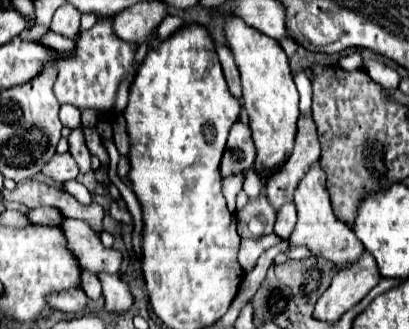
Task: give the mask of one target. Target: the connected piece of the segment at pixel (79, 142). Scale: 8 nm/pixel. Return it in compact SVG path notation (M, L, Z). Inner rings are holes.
M74 128L72 134L70 134L70 138L68 138L68 142L70 142L70 154L76 160L76 164L80 168L80 174L90 172L90 152L88 152L88 148L84 144L82 130Z

